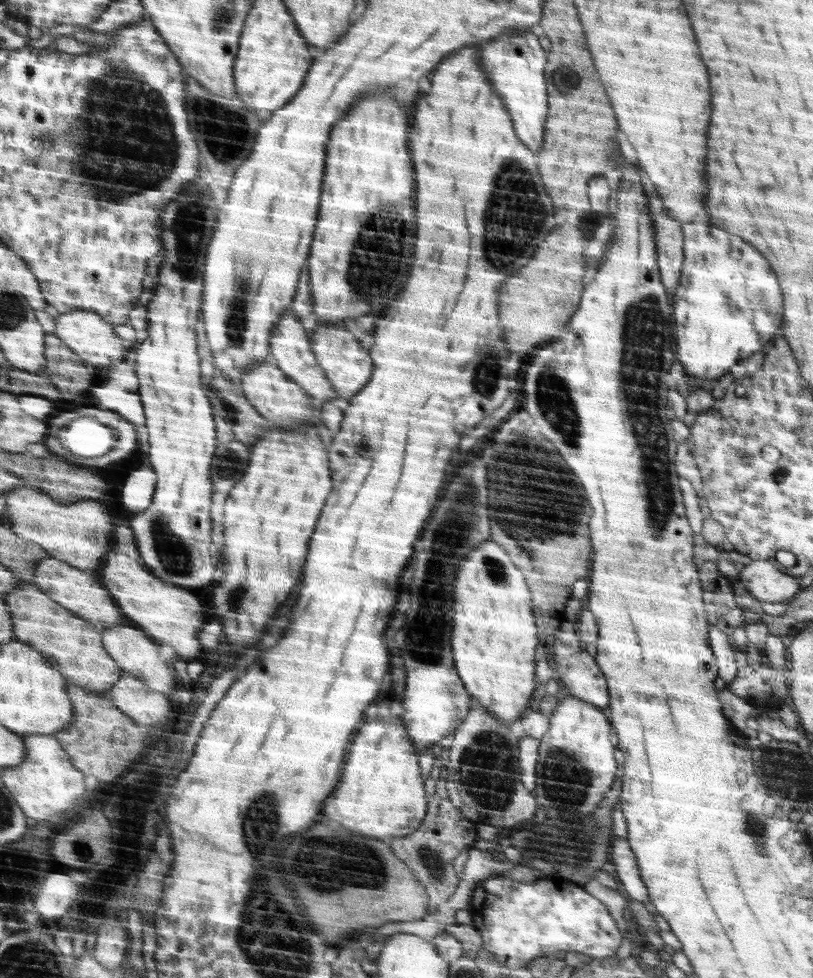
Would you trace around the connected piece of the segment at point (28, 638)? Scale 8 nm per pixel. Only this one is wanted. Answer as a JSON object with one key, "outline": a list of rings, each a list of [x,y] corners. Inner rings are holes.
{"outline":[[[33,583],[2,595],[9,602],[13,612],[17,640],[41,650],[52,661],[54,667],[67,676],[71,685],[108,693],[124,678],[126,670],[106,649],[104,632],[98,632],[94,622],[65,608]]]}

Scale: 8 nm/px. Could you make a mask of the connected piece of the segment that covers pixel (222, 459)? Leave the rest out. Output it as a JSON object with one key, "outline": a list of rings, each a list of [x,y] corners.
{"outline":[[[238,439],[230,444],[220,444],[212,462],[214,491],[224,492],[224,498],[228,499],[230,492],[234,490],[234,486],[238,484],[238,480],[246,470],[248,456],[250,450]]]}

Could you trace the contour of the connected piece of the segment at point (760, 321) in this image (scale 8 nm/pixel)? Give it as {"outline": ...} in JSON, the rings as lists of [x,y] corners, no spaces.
{"outline":[[[699,222],[698,224],[684,224],[685,232],[685,264],[682,268],[681,284],[677,290],[674,290],[674,320],[677,321],[677,348],[675,349],[678,360],[682,364],[684,371],[689,379],[704,383],[718,385],[718,378],[726,376],[730,367],[736,365],[738,361],[743,361],[755,352],[758,352],[762,346],[768,346],[766,342],[772,340],[776,330],[782,324],[782,290],[778,286],[778,278],[772,272],[768,260],[764,258],[761,252],[758,252],[752,244],[746,242],[744,238],[735,236],[733,233],[717,228],[710,222]]]}

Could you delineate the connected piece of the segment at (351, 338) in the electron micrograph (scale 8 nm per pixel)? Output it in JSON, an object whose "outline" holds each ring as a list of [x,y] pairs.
{"outline":[[[334,324],[315,326],[314,330],[309,332],[309,339],[315,359],[324,369],[338,397],[348,400],[369,384],[373,376],[373,358],[368,356],[368,350],[358,344],[356,337],[346,327]]]}

